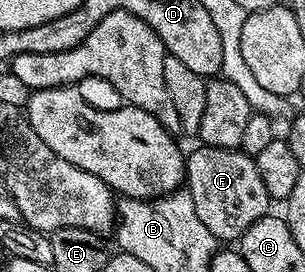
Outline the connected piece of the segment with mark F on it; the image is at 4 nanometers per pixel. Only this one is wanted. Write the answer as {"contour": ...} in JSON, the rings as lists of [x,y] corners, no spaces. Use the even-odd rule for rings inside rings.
{"contour":[[[196,145],[192,152],[187,152],[184,178],[186,190],[194,201],[194,213],[198,213],[198,221],[202,221],[202,225],[206,225],[218,241],[239,240],[246,229],[254,225],[254,221],[269,214],[270,200],[266,185],[258,174],[255,158],[245,151],[234,147],[222,149]]]}

